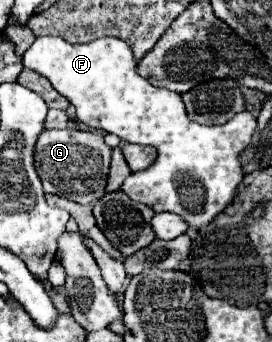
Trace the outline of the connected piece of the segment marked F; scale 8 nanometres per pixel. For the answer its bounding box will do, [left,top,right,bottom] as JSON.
[24,36,256,230]

